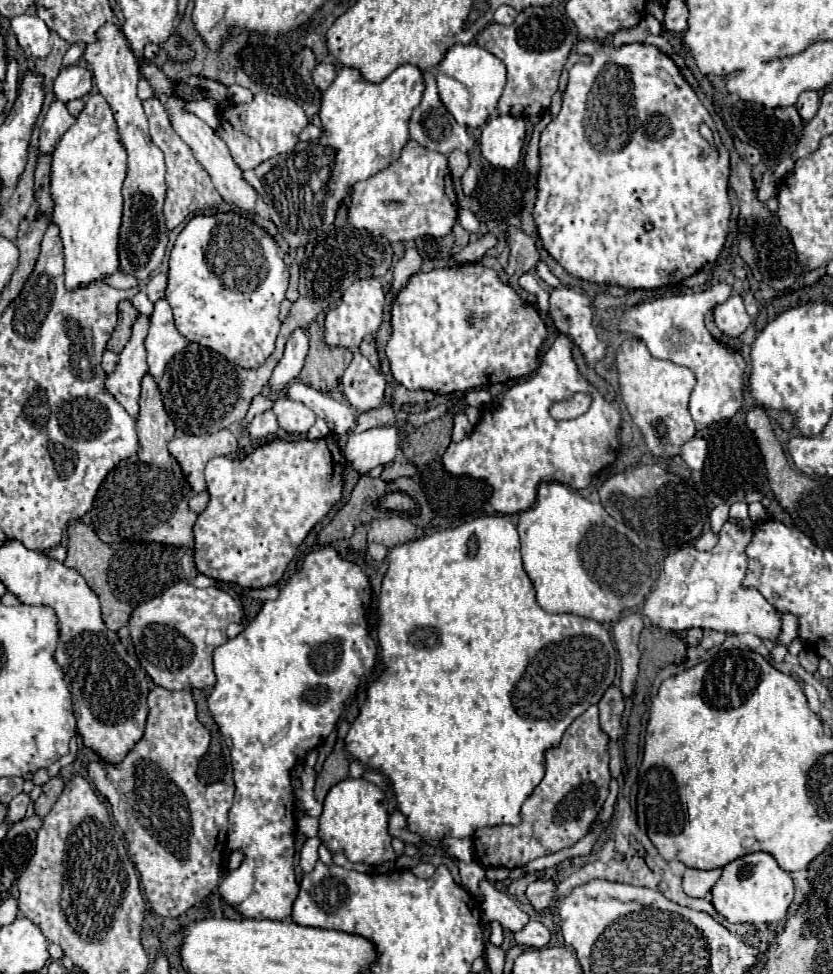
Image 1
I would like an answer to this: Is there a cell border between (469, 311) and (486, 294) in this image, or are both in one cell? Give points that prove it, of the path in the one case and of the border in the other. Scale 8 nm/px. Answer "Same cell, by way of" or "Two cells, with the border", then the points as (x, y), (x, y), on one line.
Same cell, by way of (493, 299)

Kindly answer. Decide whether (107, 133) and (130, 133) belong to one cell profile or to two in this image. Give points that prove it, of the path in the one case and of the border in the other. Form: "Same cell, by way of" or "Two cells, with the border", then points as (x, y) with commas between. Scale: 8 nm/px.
Two cells, with the border (98, 92), (105, 97), (107, 103), (111, 106), (116, 124), (118, 125), (121, 143), (127, 152), (127, 174), (122, 186), (122, 213)

